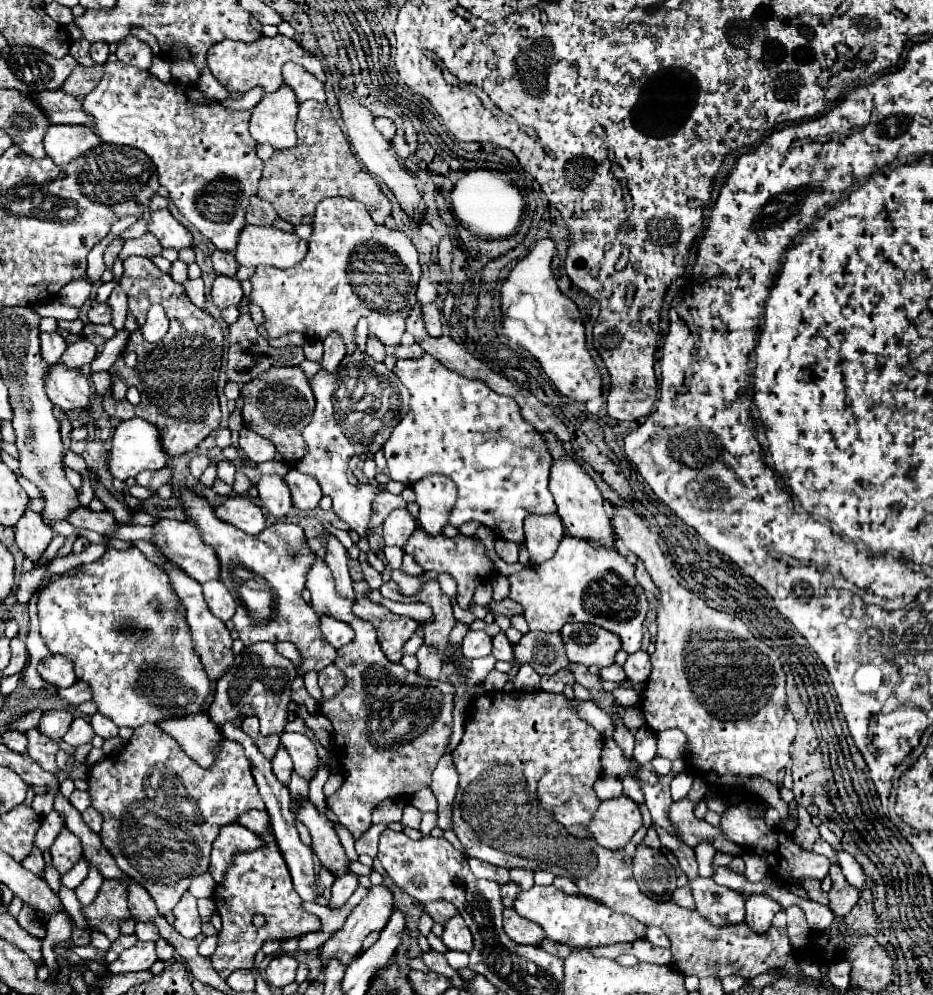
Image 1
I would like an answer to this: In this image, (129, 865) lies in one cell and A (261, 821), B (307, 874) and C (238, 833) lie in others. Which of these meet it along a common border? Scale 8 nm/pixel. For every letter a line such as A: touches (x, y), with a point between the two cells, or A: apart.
A: touches (247, 811)
B: touches (250, 768)
C: touches (213, 843)

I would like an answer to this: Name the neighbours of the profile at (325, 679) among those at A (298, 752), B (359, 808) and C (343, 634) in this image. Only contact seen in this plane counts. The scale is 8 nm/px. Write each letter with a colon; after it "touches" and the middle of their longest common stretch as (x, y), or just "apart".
A: apart
B: touches (342, 686)
C: apart

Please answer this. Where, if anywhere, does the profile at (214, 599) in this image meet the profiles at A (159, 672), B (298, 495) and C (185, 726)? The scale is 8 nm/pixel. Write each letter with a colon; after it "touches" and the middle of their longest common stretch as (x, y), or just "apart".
A: apart
B: apart
C: apart

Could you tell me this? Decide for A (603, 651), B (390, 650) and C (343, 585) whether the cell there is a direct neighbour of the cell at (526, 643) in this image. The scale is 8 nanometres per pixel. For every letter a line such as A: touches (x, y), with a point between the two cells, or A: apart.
A: touches (563, 646)
B: apart
C: apart

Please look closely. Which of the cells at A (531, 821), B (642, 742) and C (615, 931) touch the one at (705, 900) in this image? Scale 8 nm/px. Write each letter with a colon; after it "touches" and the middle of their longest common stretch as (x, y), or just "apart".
A: touches (716, 924)
B: apart
C: apart

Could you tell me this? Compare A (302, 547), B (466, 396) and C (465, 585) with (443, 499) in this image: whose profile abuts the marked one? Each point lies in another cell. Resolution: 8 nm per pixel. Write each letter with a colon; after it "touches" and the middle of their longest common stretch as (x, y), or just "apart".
A: apart
B: touches (451, 480)
C: touches (428, 532)

